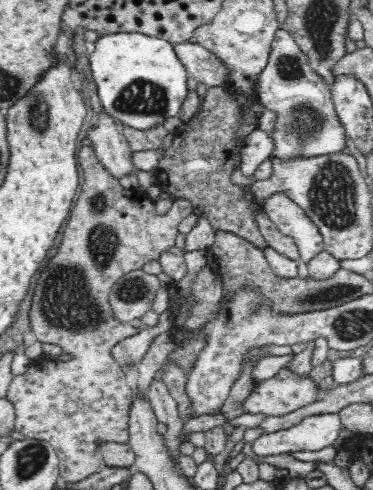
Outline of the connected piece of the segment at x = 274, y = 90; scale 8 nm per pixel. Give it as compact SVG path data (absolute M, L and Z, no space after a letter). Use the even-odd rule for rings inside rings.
M281 27L271 43L267 65L256 75L256 99L266 110L275 111L278 121L270 136L275 142L273 157L337 154L346 147L347 137L332 102L331 88L309 65L292 35Z

